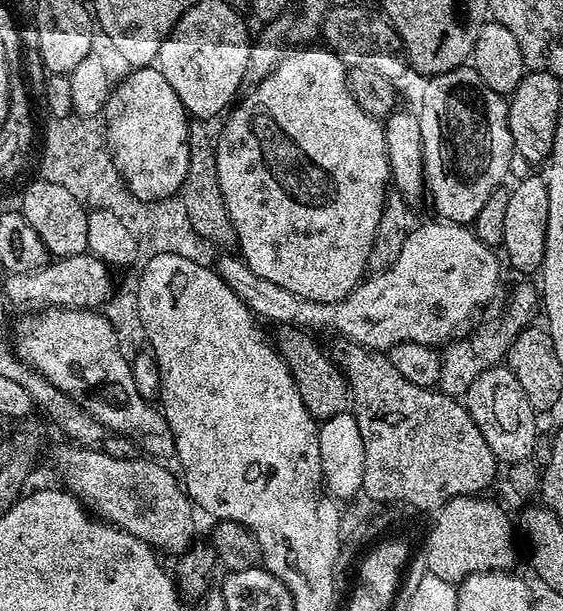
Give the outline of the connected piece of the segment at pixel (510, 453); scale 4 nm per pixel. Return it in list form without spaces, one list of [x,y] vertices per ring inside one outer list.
[[[496,362],[490,370],[478,374],[478,378],[474,378],[470,390],[466,393],[466,407],[478,430],[482,430],[482,438],[486,438],[486,446],[490,446],[497,461],[505,465],[517,464],[519,460],[529,459],[533,455],[531,452],[536,448],[538,412],[530,406],[511,368]]]

